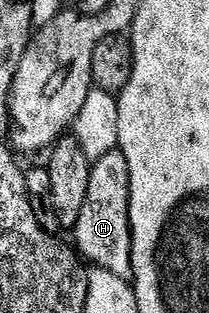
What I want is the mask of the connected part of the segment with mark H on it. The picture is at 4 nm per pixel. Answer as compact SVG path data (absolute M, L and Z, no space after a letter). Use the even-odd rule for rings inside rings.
M121 150L108 152L91 165L88 196L72 231L73 245L87 263L112 272L117 278L133 279L132 232L130 231L130 173Z

